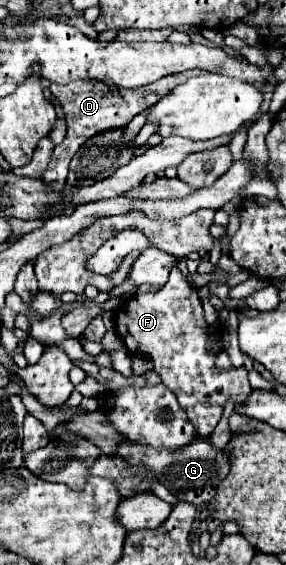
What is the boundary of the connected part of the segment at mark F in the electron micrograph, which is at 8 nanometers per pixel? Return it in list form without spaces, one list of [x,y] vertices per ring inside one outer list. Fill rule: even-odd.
[[[176,265],[160,291],[136,295],[124,303],[116,313],[116,331],[122,335],[130,353],[146,355],[154,363],[154,371],[178,397],[180,407],[188,413],[190,423],[202,437],[214,431],[226,401],[234,399],[234,403],[240,405],[252,393],[246,367],[232,367],[226,371],[216,367],[218,353],[212,351],[212,343],[218,339],[218,333],[206,323],[200,297]]]

